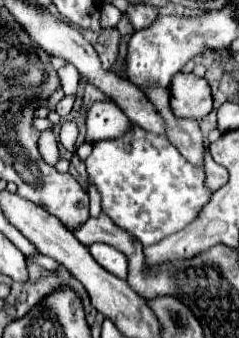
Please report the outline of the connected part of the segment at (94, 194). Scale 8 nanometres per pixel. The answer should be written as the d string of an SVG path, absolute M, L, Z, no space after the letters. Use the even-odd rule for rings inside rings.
M88 182L88 196L90 196L90 216L98 216L102 210L100 210L100 194L98 194L98 188L94 188L90 182Z

